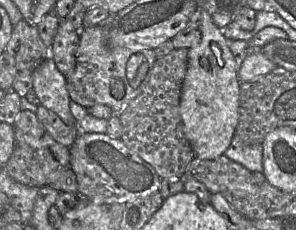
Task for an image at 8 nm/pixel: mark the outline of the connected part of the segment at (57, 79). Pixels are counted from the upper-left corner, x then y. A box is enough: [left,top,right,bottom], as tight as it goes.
[32,56,76,125]

